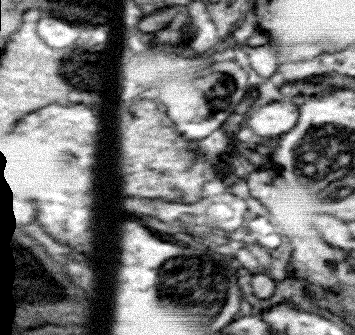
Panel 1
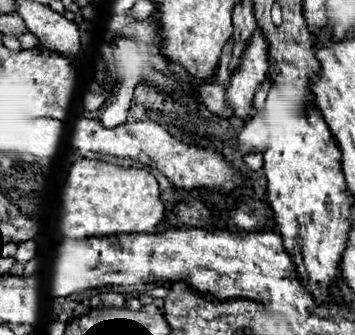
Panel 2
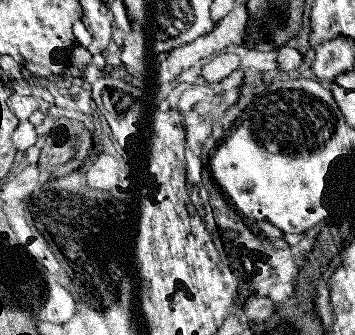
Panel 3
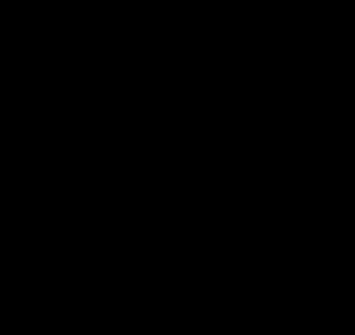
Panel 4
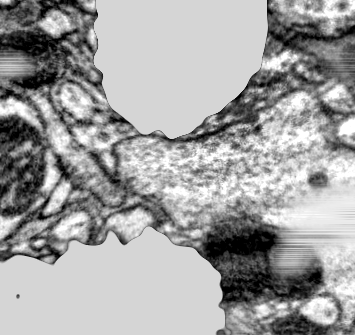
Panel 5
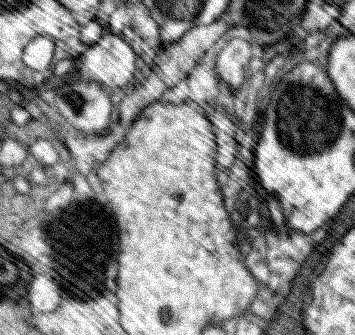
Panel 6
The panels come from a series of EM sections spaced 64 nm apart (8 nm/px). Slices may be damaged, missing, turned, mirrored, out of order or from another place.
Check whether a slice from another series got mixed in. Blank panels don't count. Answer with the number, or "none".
2

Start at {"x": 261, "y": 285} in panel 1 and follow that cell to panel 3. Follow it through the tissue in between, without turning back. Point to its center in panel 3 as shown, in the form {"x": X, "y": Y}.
{"x": 291, "y": 58}

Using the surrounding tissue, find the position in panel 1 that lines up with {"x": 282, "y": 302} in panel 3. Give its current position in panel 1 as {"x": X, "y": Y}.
{"x": 78, "y": 286}

